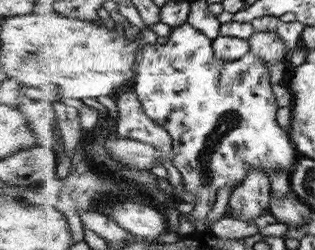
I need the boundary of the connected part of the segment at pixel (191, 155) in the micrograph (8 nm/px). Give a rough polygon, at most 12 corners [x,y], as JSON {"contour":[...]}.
{"contour":[[186,23],[136,55],[191,212],[294,163],[272,71]]}

